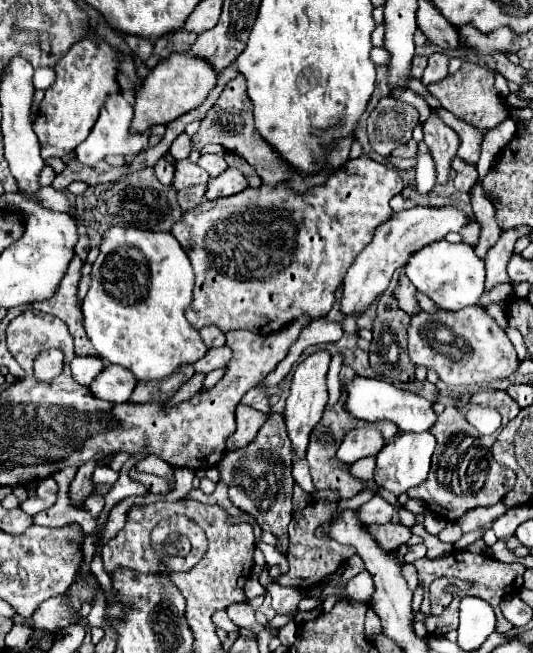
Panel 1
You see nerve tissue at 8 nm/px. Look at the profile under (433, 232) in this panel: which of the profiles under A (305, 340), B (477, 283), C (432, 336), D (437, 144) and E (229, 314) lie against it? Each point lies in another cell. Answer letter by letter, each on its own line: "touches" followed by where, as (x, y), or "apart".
A: touches (339, 305)
B: touches (420, 249)
C: apart
D: apart
E: touches (364, 248)

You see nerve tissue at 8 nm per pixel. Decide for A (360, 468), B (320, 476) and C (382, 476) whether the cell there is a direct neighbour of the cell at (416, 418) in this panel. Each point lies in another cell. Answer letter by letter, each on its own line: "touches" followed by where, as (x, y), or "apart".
A: apart
B: touches (364, 420)
C: touches (415, 432)

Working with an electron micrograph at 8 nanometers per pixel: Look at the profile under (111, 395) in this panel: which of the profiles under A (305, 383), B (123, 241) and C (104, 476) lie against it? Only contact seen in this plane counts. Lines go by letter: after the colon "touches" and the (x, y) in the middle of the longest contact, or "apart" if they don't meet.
A: apart
B: touches (123, 367)
C: apart

